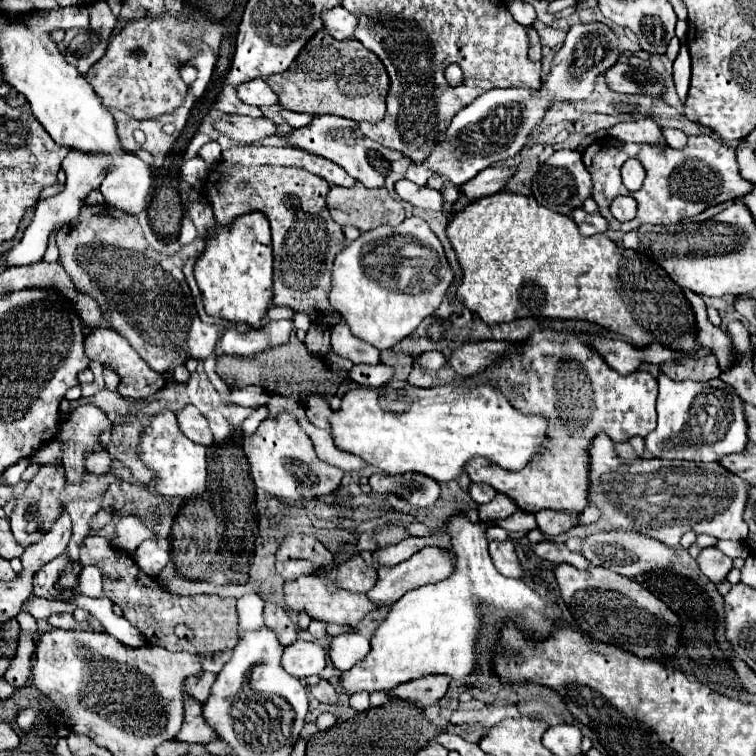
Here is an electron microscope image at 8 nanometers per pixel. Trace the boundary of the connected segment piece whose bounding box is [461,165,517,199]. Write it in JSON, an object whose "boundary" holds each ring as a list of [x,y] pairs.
{"boundary":[[[489,167],[485,171],[481,171],[477,177],[473,177],[473,181],[465,183],[461,187],[463,195],[467,195],[469,199],[481,199],[487,195],[495,195],[499,193],[507,181],[517,173],[517,167]]]}

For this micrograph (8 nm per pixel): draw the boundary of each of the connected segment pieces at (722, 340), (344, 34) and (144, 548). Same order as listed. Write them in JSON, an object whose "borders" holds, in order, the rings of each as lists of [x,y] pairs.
{"borders":[[[[685,291],[695,315],[697,315],[697,341],[701,345],[707,345],[707,349],[713,351],[713,355],[717,357],[719,361],[719,367],[723,371],[727,371],[733,363],[733,345],[731,345],[731,339],[725,335],[725,331],[721,327],[713,327],[709,325],[709,319],[707,319],[707,313],[705,313],[705,303],[703,299],[693,293],[693,291]]],[[[335,7],[323,15],[325,29],[331,33],[335,39],[355,39],[355,29],[357,29],[357,15],[349,13],[345,7]]],[[[143,541],[137,551],[133,553],[133,559],[135,563],[151,577],[157,577],[159,571],[165,567],[167,559],[169,559],[169,553],[165,549],[161,549],[157,543],[153,541]]]]}

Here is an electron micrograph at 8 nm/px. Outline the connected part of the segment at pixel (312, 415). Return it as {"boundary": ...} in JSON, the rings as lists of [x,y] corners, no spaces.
{"boundary":[[[313,395],[313,397],[307,401],[305,409],[307,409],[307,417],[309,417],[309,421],[311,421],[313,425],[317,425],[319,429],[325,429],[325,431],[329,431],[329,433],[331,433],[329,417],[331,417],[331,413],[333,413],[333,411],[331,411],[329,403],[327,403],[323,397]]]}

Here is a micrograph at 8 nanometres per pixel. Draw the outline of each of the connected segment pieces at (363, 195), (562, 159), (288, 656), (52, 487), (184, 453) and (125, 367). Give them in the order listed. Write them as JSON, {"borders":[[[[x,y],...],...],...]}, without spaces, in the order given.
{"borders":[[[[355,183],[349,189],[333,185],[329,195],[327,195],[327,209],[341,227],[355,225],[359,231],[371,231],[371,229],[375,229],[379,225],[393,225],[395,227],[405,219],[403,203],[393,199],[385,187],[365,189],[365,185],[361,185],[361,183]]],[[[569,149],[555,151],[545,163],[541,163],[541,167],[533,177],[533,197],[537,199],[537,203],[563,215],[571,215],[575,209],[579,209],[585,203],[585,199],[591,197],[591,191],[593,191],[591,177],[581,161],[579,151]]],[[[295,641],[285,647],[283,653],[283,669],[299,679],[309,675],[319,675],[327,665],[329,653],[317,641]]],[[[43,465],[39,469],[39,473],[29,481],[29,487],[25,489],[23,495],[17,497],[17,507],[11,513],[11,531],[15,541],[27,549],[29,545],[35,545],[37,541],[41,541],[41,537],[51,529],[53,521],[59,517],[61,513],[61,501],[59,501],[59,491],[63,489],[63,467],[61,465]]],[[[161,411],[155,419],[151,419],[151,423],[145,427],[145,433],[141,437],[139,455],[141,461],[147,463],[147,467],[157,473],[157,491],[161,495],[193,499],[205,493],[205,481],[207,481],[205,447],[193,443],[181,433],[175,413]]],[[[93,329],[87,335],[87,339],[85,339],[85,355],[91,361],[105,363],[105,367],[111,367],[119,375],[119,379],[121,379],[119,385],[117,385],[117,393],[119,395],[125,395],[125,397],[147,397],[147,395],[153,395],[155,391],[159,391],[165,385],[163,375],[159,375],[157,371],[153,371],[135,353],[135,349],[129,345],[129,341],[125,341],[125,337],[121,337],[113,329]]]]}

